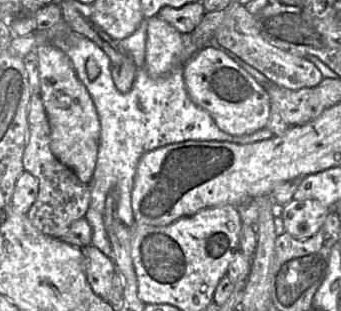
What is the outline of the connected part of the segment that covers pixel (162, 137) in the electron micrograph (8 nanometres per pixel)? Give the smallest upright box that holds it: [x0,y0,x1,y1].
[53,19,274,259]

